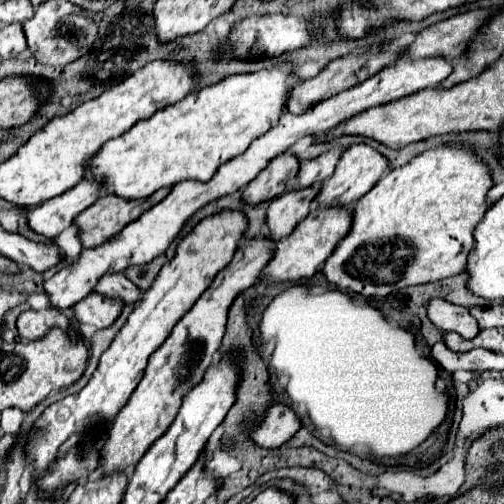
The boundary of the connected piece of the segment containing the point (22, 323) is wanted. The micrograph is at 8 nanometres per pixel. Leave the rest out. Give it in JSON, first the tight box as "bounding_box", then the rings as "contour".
{"bounding_box":[17,308,71,340],"contour":[[[45,308],[45,310],[25,310],[19,318],[17,318],[17,332],[23,340],[37,340],[43,338],[49,328],[63,328],[69,330],[71,320],[53,310],[53,308]]]}

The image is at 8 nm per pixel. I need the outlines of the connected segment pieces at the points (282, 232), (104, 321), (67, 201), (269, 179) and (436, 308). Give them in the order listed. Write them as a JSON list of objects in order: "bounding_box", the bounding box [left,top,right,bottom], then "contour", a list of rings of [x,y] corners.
[{"bounding_box":[267,186,319,242],"contour":[[[311,186],[305,190],[293,190],[283,194],[281,198],[273,200],[267,208],[267,236],[269,240],[277,242],[293,232],[293,228],[309,214],[311,202],[317,196],[319,186]]]},{"bounding_box":[71,292,123,328],"contour":[[[91,292],[85,300],[73,306],[71,314],[79,324],[91,324],[95,328],[109,328],[123,310],[123,300],[105,298],[101,294]]]},{"bounding_box":[27,178,99,238],"contour":[[[85,178],[65,194],[51,198],[37,208],[31,208],[27,212],[29,228],[45,238],[57,238],[79,212],[93,204],[93,200],[99,196],[97,186],[97,182]]]},{"bounding_box":[241,152,299,206],"contour":[[[289,152],[273,158],[269,162],[269,168],[265,168],[255,180],[251,180],[245,186],[245,190],[241,194],[241,200],[245,204],[257,206],[261,202],[267,202],[267,200],[273,200],[273,198],[281,196],[285,192],[287,180],[295,178],[297,170],[299,170],[299,162]]]},{"bounding_box":[427,298,479,340],"contour":[[[435,298],[429,302],[427,312],[429,312],[429,320],[443,332],[457,332],[465,340],[473,340],[479,332],[477,320],[463,306],[455,306],[451,302]]]}]

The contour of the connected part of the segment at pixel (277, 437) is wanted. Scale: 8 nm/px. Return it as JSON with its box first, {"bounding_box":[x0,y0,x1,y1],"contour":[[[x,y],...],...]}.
{"bounding_box":[253,404,301,448],"contour":[[[275,404],[259,428],[253,430],[253,440],[263,448],[279,448],[289,442],[301,428],[299,418],[289,406]]]}

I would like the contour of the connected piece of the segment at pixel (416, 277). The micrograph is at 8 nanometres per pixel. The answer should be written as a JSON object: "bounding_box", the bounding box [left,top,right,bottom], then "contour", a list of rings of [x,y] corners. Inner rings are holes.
{"bounding_box":[323,146,493,298],"contour":[[[439,146],[427,150],[401,168],[387,172],[353,208],[353,224],[347,236],[337,244],[323,274],[329,284],[367,298],[379,298],[395,292],[395,288],[419,286],[465,272],[465,262],[473,250],[473,230],[487,212],[485,196],[493,186],[487,166],[477,160],[471,148]]]}

